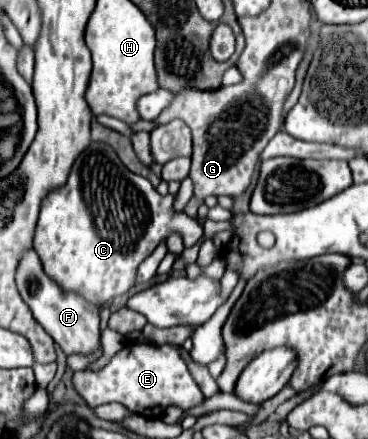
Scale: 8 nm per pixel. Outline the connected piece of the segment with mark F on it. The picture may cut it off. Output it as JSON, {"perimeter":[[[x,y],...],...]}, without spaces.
{"perimeter":[[[28,250],[18,266],[18,274],[16,274],[16,284],[20,290],[22,300],[30,306],[34,318],[44,326],[44,330],[54,338],[56,344],[60,344],[60,348],[64,350],[66,356],[70,354],[92,354],[100,348],[100,316],[98,316],[98,308],[90,302],[86,302],[84,298],[80,298],[78,294],[70,294],[64,292],[56,282],[52,282],[44,270],[42,264],[38,260],[38,254],[34,250]]]}

